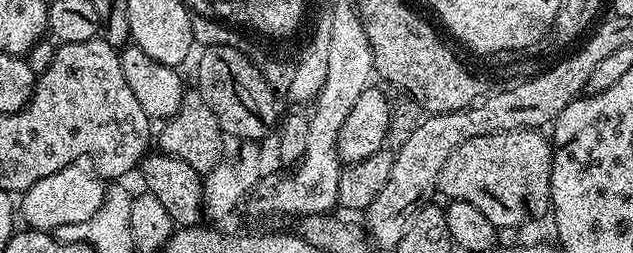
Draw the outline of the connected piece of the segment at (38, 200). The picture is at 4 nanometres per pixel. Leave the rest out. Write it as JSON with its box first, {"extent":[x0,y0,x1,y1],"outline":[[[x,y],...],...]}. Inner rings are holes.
{"extent":[18,163,106,231],"outline":[[[80,163],[68,165],[54,171],[54,175],[46,175],[46,179],[38,179],[38,183],[24,190],[18,201],[18,213],[24,216],[23,224],[27,228],[55,231],[63,225],[82,223],[95,215],[104,202],[106,185],[95,172],[84,170],[82,166]]]}

